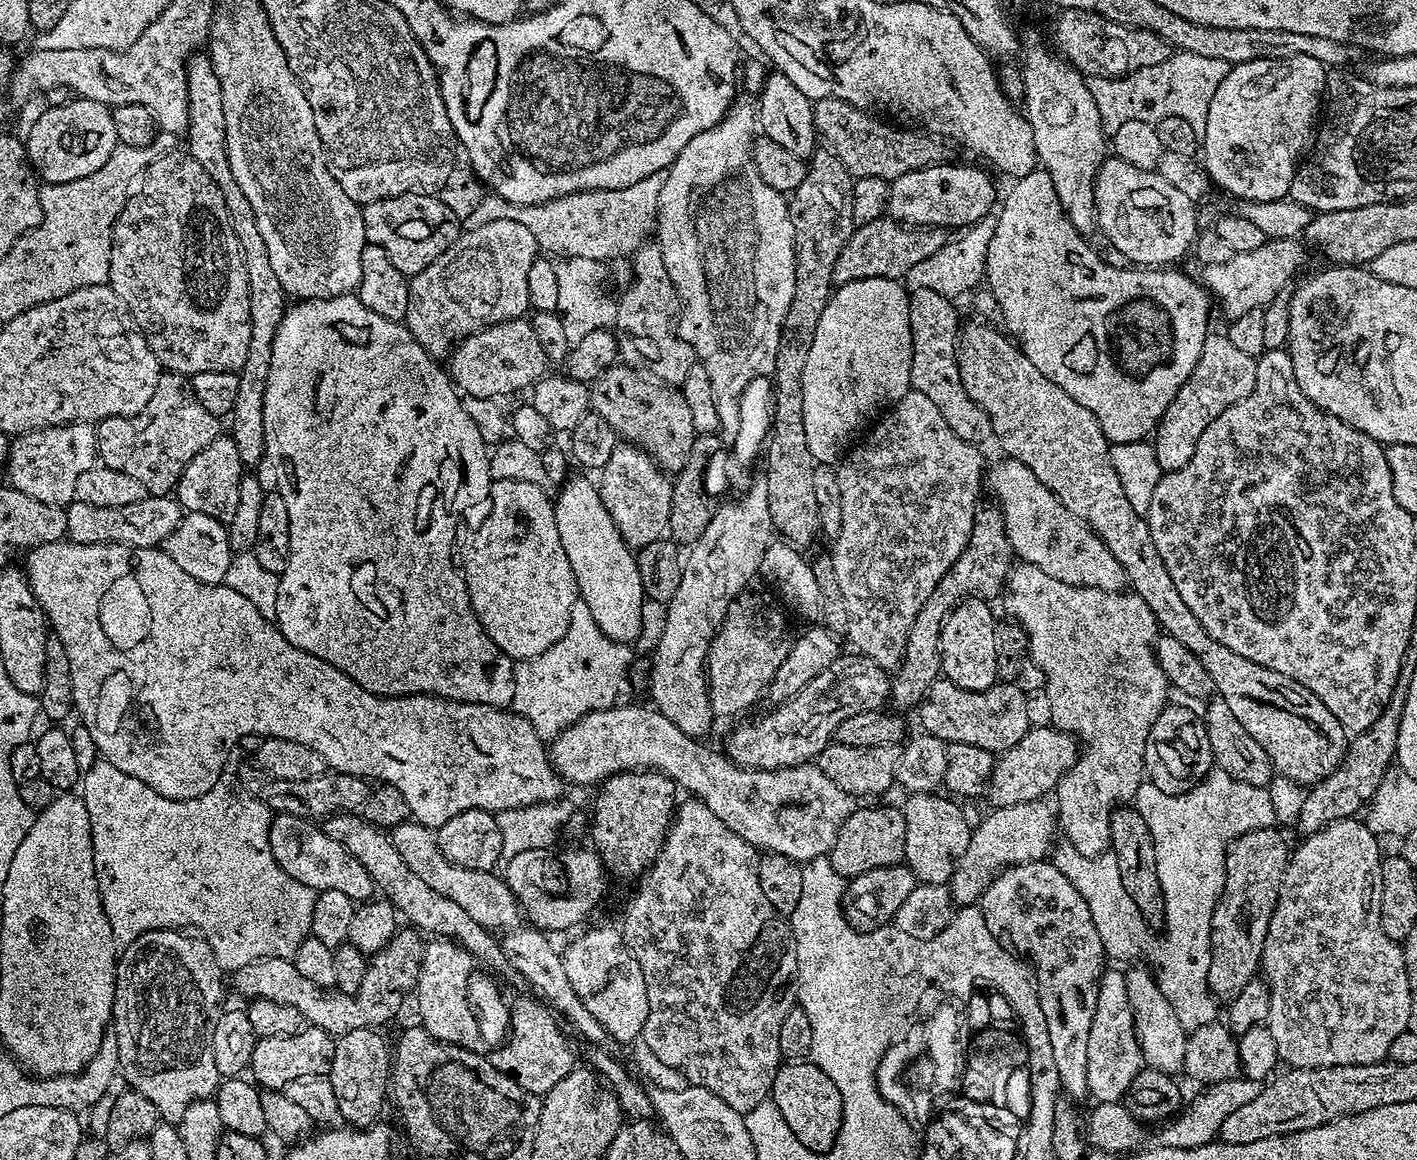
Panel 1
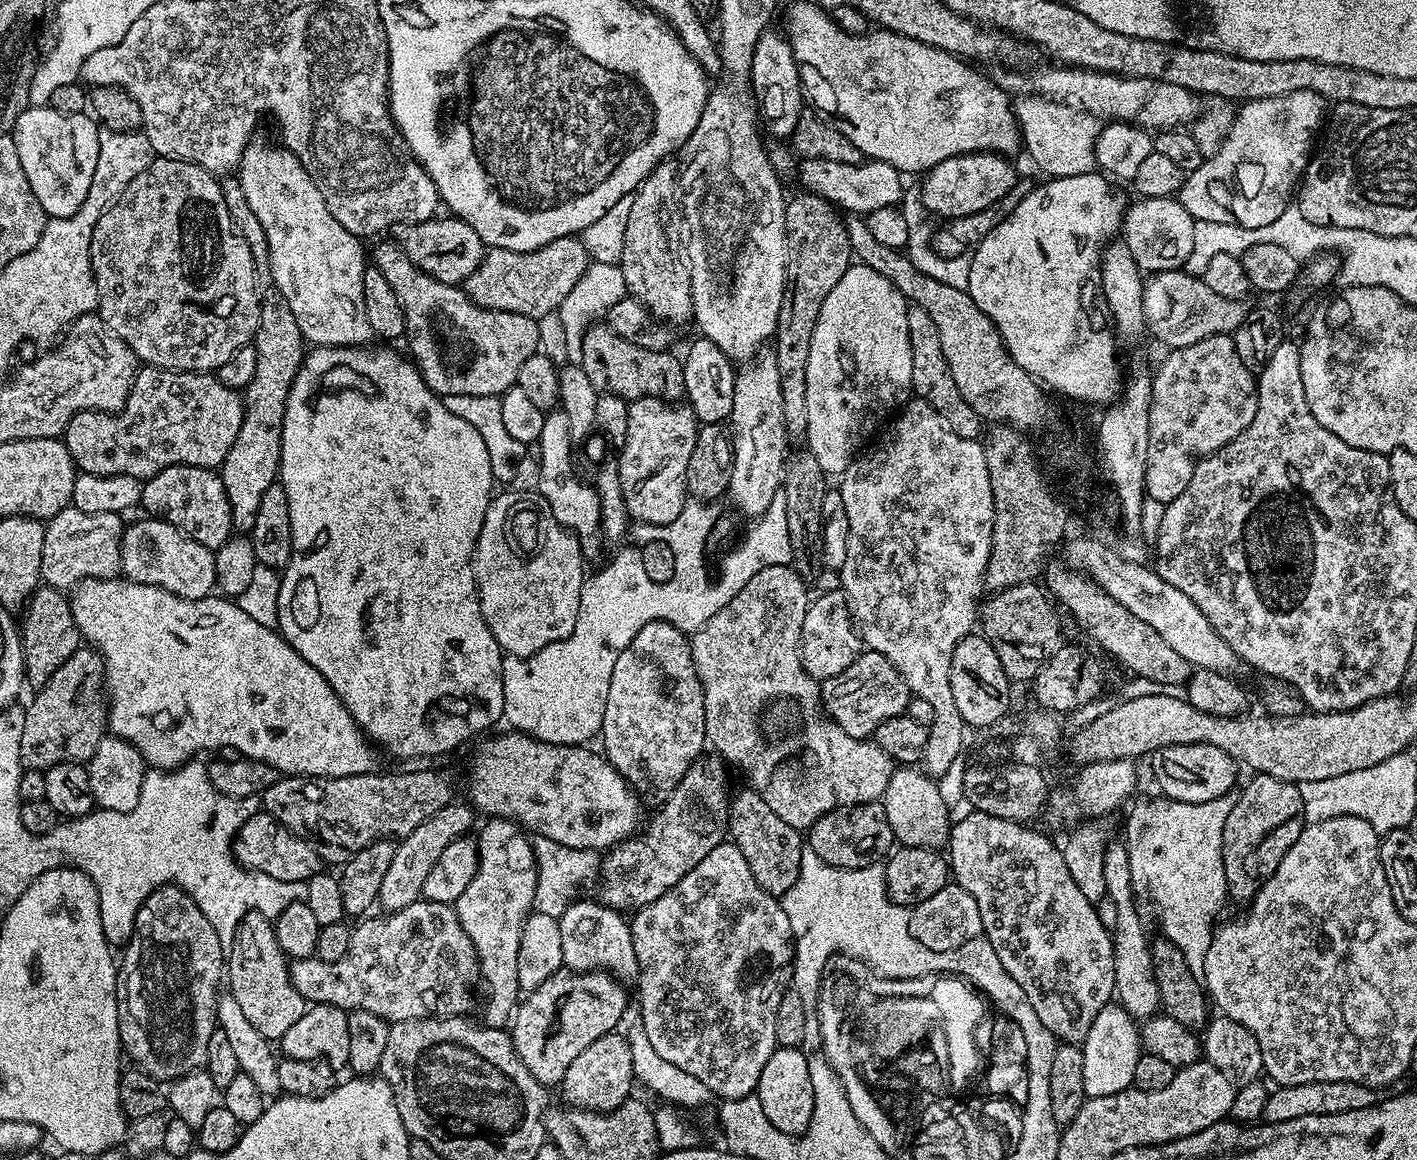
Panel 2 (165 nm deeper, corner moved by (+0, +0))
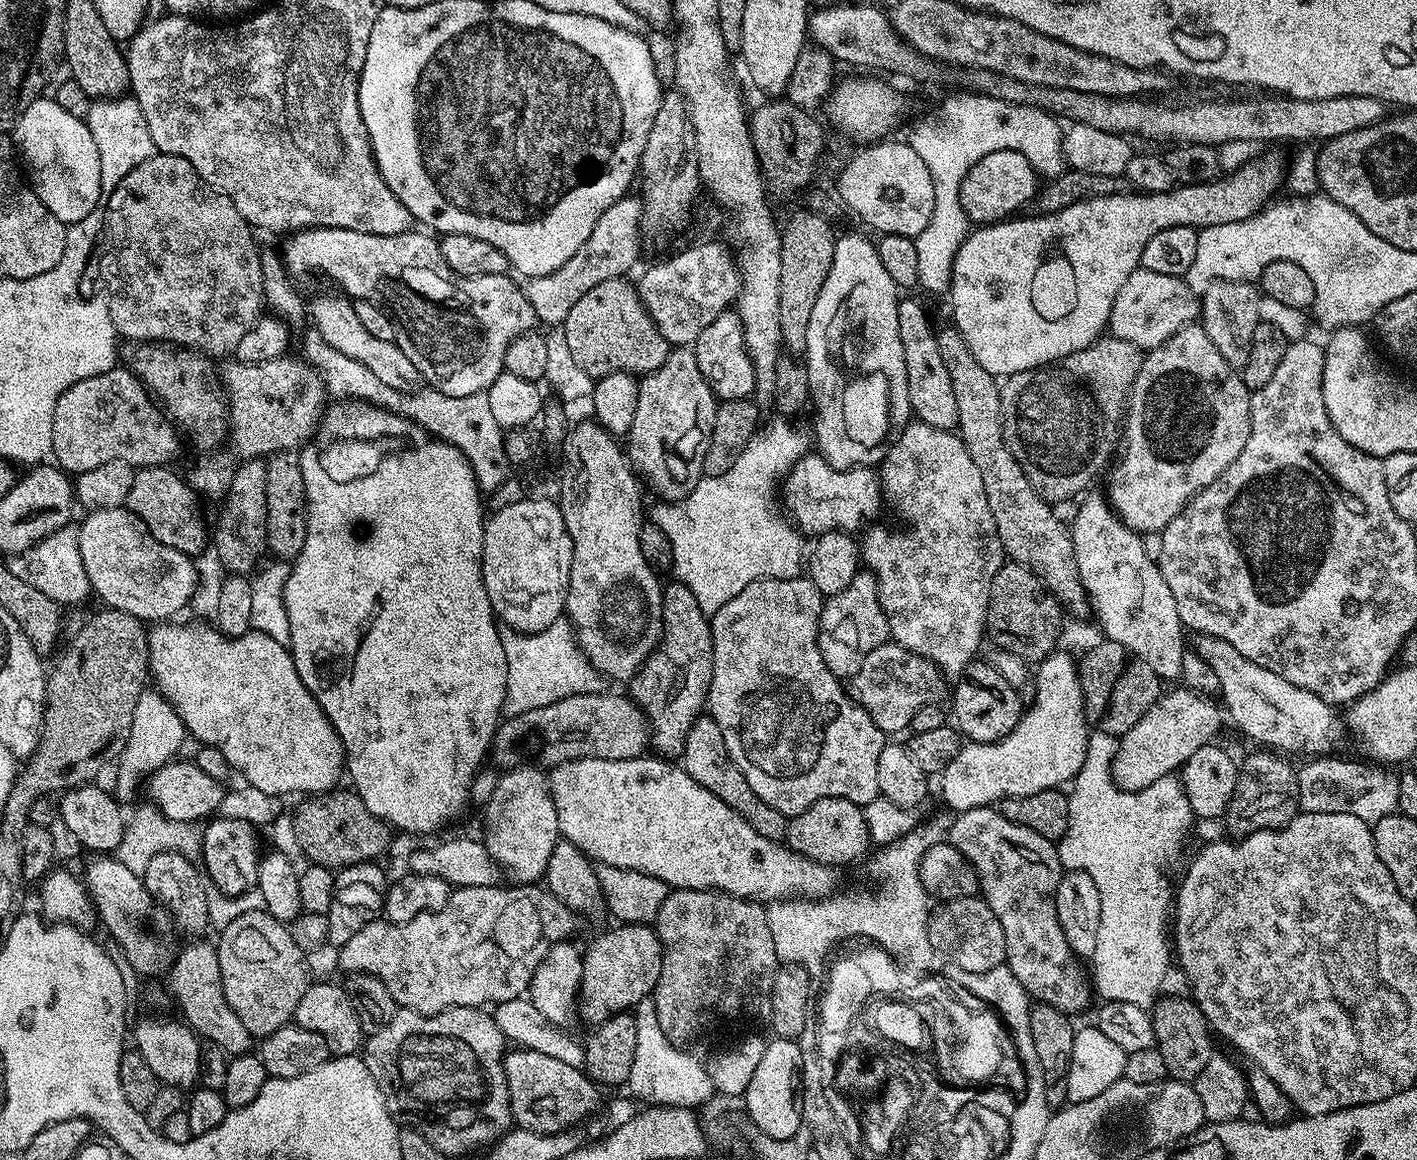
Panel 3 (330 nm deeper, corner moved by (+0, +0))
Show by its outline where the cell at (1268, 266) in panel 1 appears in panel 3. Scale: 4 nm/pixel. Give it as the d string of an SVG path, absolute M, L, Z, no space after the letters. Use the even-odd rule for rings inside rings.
M1143 266L1136 268L1118 290L1111 306L1108 330L1119 340L1130 342L1141 350L1157 348L1182 326L1193 323L1200 314L1201 297L1188 285L1187 279L1170 274L1154 274Z

